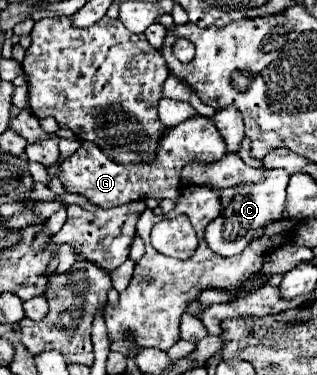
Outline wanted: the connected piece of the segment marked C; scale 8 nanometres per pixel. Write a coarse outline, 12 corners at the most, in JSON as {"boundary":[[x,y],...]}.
{"boundary":[[288,172],[222,190],[206,226],[218,256],[236,256],[280,220]]}

